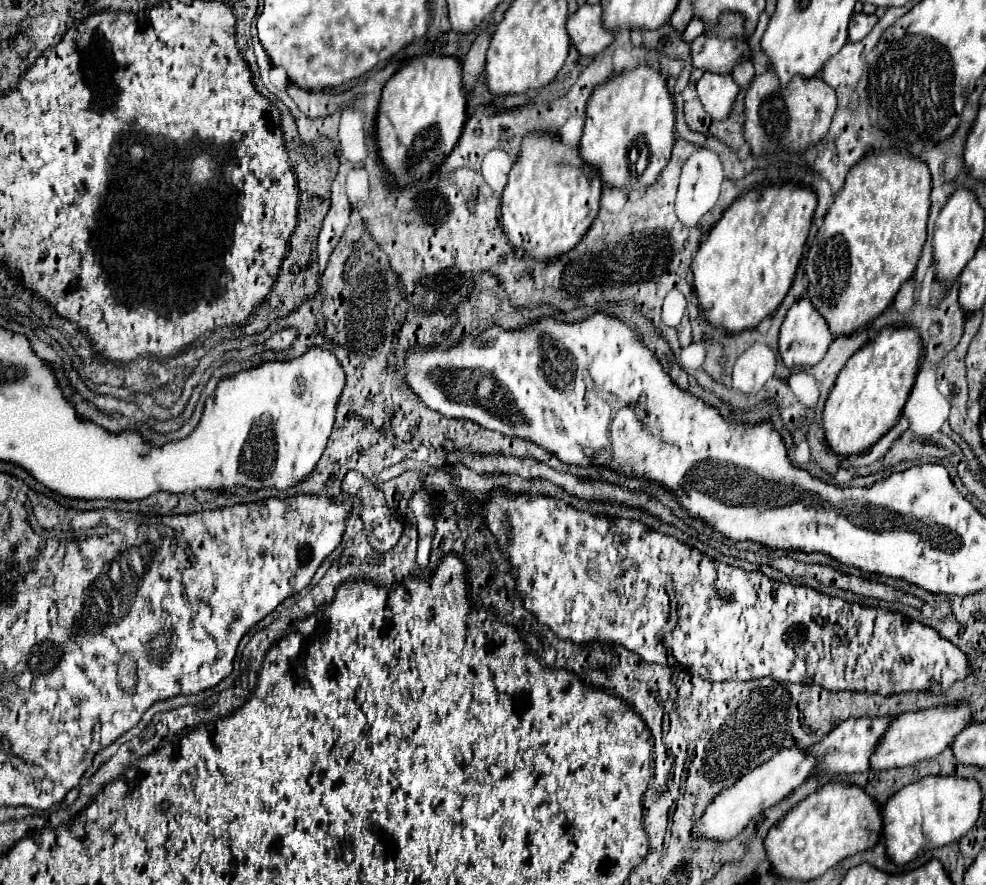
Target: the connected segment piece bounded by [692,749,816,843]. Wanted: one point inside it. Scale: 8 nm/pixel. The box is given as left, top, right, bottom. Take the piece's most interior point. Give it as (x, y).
(735, 807)

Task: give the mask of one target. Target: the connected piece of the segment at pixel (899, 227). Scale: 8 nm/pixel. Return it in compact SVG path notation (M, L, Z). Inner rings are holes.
M882 151L878 155L870 153L848 173L846 183L840 195L836 195L834 205L828 209L824 225L818 229L806 257L808 299L828 321L830 331L836 337L852 335L872 323L892 305L902 283L912 279L926 241L930 187L930 171L926 163L898 151Z

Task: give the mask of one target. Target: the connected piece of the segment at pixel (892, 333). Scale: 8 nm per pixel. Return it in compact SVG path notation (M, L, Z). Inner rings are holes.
M886 327L858 349L840 375L824 405L824 441L836 455L850 457L870 449L902 415L920 367L920 335L912 327Z

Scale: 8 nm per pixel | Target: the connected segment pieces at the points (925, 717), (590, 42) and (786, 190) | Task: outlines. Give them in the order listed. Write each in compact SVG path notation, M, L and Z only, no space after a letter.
M966 703L950 705L950 707L936 707L928 711L918 713L902 713L888 725L888 731L878 741L872 757L870 757L870 769L874 771L886 771L894 767L908 767L924 759L932 759L938 753L942 753L954 739L960 729L970 725L970 707Z
M584 3L566 21L566 29L572 37L572 43L578 49L578 53L584 57L596 57L614 39L614 33L602 27L600 15L602 15L600 5Z
M784 183L764 187L762 191L750 191L736 199L728 211L724 211L722 219L712 227L706 241L702 241L692 263L694 289L700 301L700 311L710 325L722 327L728 333L740 333L754 329L762 319L770 317L778 309L796 275L814 209L816 195L812 189Z

